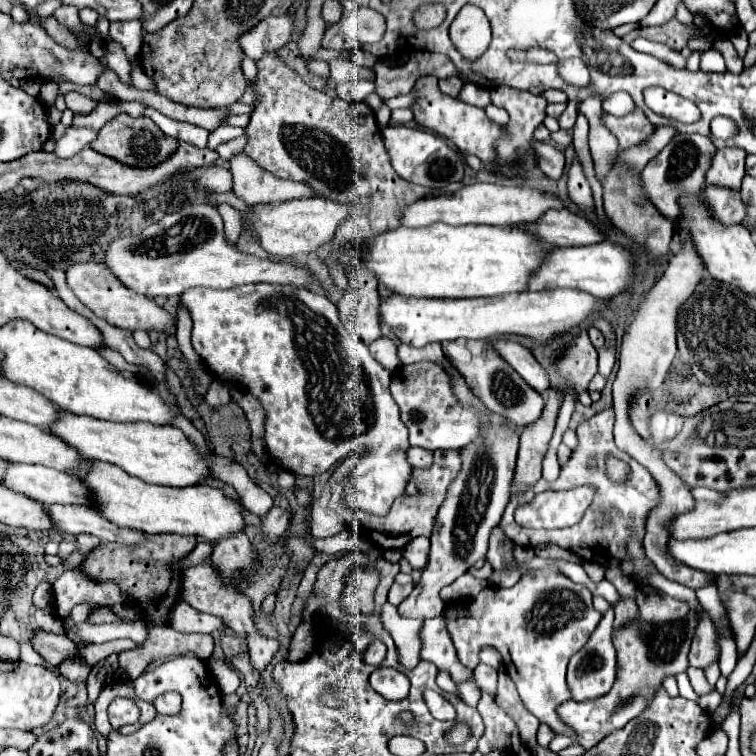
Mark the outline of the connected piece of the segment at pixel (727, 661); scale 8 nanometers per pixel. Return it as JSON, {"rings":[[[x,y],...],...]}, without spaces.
{"rings":[[[725,625],[723,626],[723,629],[725,630],[725,633],[719,639],[718,642],[721,649],[719,668],[721,675],[728,677],[728,675],[730,675],[733,672],[738,662],[738,652],[736,643],[732,642],[734,640],[729,635],[727,627]]]}

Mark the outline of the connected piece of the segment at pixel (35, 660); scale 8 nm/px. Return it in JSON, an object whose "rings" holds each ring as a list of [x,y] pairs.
{"rings":[[[25,641],[20,646],[19,660],[32,665],[43,665],[45,661],[34,651],[30,641]]]}

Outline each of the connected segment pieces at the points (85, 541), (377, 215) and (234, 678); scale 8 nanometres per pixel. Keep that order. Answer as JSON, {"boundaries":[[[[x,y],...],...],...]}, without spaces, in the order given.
{"boundaries":[[[[79,534],[75,536],[77,547],[80,553],[86,555],[97,546],[97,538],[93,538],[91,534]]],[[[273,52],[265,54],[261,62],[257,62],[257,76],[253,80],[255,90],[255,116],[251,116],[251,126],[247,126],[247,144],[245,152],[265,170],[275,174],[277,178],[305,182],[313,188],[313,192],[321,198],[353,206],[351,220],[339,224],[333,238],[333,252],[349,246],[349,242],[363,246],[375,234],[383,230],[391,230],[399,226],[399,212],[403,206],[411,204],[417,198],[431,194],[431,188],[417,186],[413,182],[405,182],[393,170],[389,162],[389,154],[383,146],[381,132],[375,122],[375,114],[367,104],[355,104],[341,98],[333,98],[321,90],[311,88],[295,70],[287,68],[285,60]]],[[[211,660],[211,662],[213,662],[213,670],[215,670],[215,678],[217,678],[221,694],[235,693],[238,689],[238,674],[236,671],[229,668],[223,660]]]]}

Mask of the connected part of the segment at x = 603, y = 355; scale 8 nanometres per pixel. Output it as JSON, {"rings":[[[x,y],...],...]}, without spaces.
{"rings":[[[603,346],[599,350],[599,372],[603,376],[609,376],[613,364],[615,364],[615,354],[617,354],[617,346]]]}

